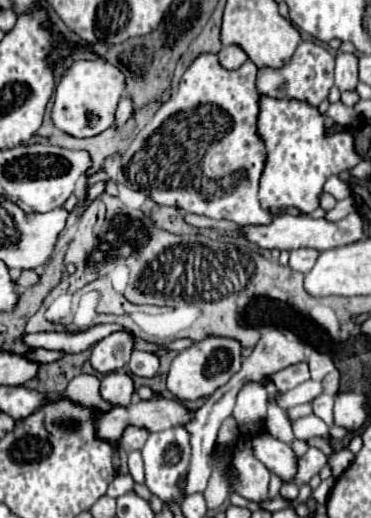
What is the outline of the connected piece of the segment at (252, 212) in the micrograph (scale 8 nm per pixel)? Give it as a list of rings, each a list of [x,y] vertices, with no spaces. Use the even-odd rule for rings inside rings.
[[[203,53],[183,73],[177,93],[159,107],[153,119],[137,133],[129,149],[121,157],[121,169],[117,175],[119,185],[139,189],[159,205],[179,207],[185,213],[205,215],[211,219],[229,219],[239,225],[267,225],[279,215],[295,215],[291,209],[267,211],[259,203],[259,179],[267,161],[263,139],[257,133],[259,117],[259,93],[255,87],[257,73],[247,63],[241,71],[227,71],[221,67],[217,55]]]

